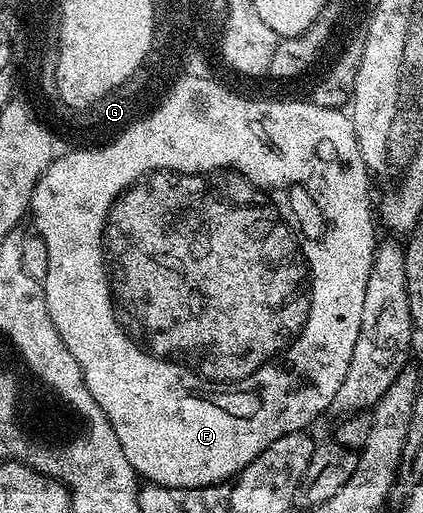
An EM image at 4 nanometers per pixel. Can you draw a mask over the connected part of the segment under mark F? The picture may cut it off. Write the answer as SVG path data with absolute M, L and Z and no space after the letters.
M183 82L183 83L182 83L182 84L181 84L181 85L180 85L180 86L179 86L179 90L175 90L175 91L173 91L173 92L172 92L172 93L171 93L171 98L167 98L167 106L163 106L163 110L159 110L159 114L155 114L155 118L147 118L147 122L139 122L139 126L135 126L135 130L127 130L127 134L123 134L123 138L119 138L119 142L115 142L115 146L110 146L110 147L109 147L109 149L107 149L107 150L94 150L94 152L93 152L93 153L91 153L91 154L77 154L77 153L76 153L76 152L75 152L75 151L74 151L74 149L73 149L73 148L71 148L71 149L68 149L68 150L67 150L67 151L66 151L66 152L65 152L65 154L63 154L63 155L62 155L62 154L63 154L63 153L60 153L60 154L59 154L59 155L58 155L58 157L56 157L56 158L55 158L55 159L54 159L54 160L52 160L52 162L50 162L50 163L49 163L49 165L48 165L48 166L47 166L47 171L45 171L45 173L44 173L44 174L42 174L42 175L41 175L41 177L39 177L39 179L38 179L38 180L37 180L37 184L36 184L36 185L35 185L35 191L34 191L34 192L33 192L33 196L32 196L32 197L31 197L31 208L30 208L30 211L29 211L29 214L30 214L30 217L31 217L31 218L32 218L32 219L33 219L33 218L34 218L34 217L35 217L35 230L36 230L36 232L37 232L37 233L39 233L39 238L40 238L40 240L41 240L41 241L43 241L43 246L44 246L44 248L45 248L45 249L47 249L47 275L45 275L45 276L44 276L44 275L42 275L42 278L41 278L41 281L42 281L42 283L43 283L43 291L44 291L44 292L45 292L45 300L46 300L46 301L47 301L47 307L48 307L48 308L49 308L49 316L50 316L50 317L51 317L51 319L52 319L52 320L53 320L53 324L54 324L54 325L55 325L55 327L56 327L56 328L57 328L57 332L58 332L58 333L59 333L59 335L60 335L60 336L61 336L61 340L65 340L65 344L66 344L66 345L67 345L67 347L68 347L68 348L69 348L69 352L73 352L73 360L77 360L77 364L78 364L78 365L79 365L79 367L80 367L80 368L81 368L81 372L82 372L82 373L83 373L83 379L84 379L84 380L85 380L85 384L86 384L86 385L87 385L87 387L88 387L88 388L89 388L89 392L90 392L90 393L91 393L91 395L92 395L92 396L93 396L93 400L97 400L97 404L98 404L98 405L99 405L99 407L100 407L100 408L101 408L101 412L105 412L105 416L106 416L106 417L107 417L107 419L108 419L108 420L109 420L109 424L110 424L110 425L111 425L111 427L112 427L112 428L113 428L113 432L117 432L117 440L121 440L121 448L122 448L122 450L124 450L124 452L125 452L125 460L129 460L129 464L130 464L130 465L131 465L131 466L132 466L132 467L133 467L133 468L134 468L134 469L135 469L135 472L136 472L136 475L139 475L139 476L142 476L142 477L143 477L143 478L144 478L144 479L146 479L146 481L147 481L147 482L148 482L148 483L151 483L151 484L154 484L154 485L156 485L156 486L167 486L167 487L168 487L168 488L170 488L170 489L171 489L171 490L174 490L174 491L176 491L176 492L182 492L182 491L185 491L185 490L188 490L188 489L189 489L189 488L201 488L201 487L202 487L202 486L204 486L204 485L205 485L205 484L217 484L217 483L218 483L218 482L227 482L227 481L228 481L228 480L231 480L231 479L234 479L234 478L235 478L235 477L236 477L236 476L238 476L238 475L239 475L239 474L240 474L240 473L241 473L241 471L243 471L243 469L244 469L244 468L246 468L246 466L248 466L248 464L249 464L249 463L251 463L251 461L252 461L252 460L254 460L254 458L256 458L256 457L257 457L257 456L261 456L261 452L265 452L265 448L269 448L269 444L273 444L273 440L281 440L281 436L285 436L285 435L286 435L286 434L288 434L288 433L289 433L289 432L297 432L297 431L298 431L298 430L302 430L302 431L306 431L306 430L307 430L307 429L308 429L308 427L307 427L307 425L309 425L309 424L310 424L310 422L311 422L311 421L313 421L313 420L314 420L314 418L315 418L315 417L317 417L317 416L318 416L318 414L324 414L324 415L326 415L326 414L327 414L327 413L328 413L328 410L329 410L329 407L330 407L330 404L331 404L331 401L332 401L332 400L333 400L333 396L337 396L337 388L341 388L341 380L345 380L345 372L349 372L349 360L350 360L350 359L351 359L351 357L352 357L352 356L353 356L353 344L357 344L357 332L361 332L361 308L365 308L365 284L369 284L369 272L370 272L370 271L371 271L371 265L372 265L372 264L373 264L373 260L374 260L374 259L375 259L375 251L376 251L376 249L377 249L377 241L376 241L376 242L375 242L375 226L376 226L376 230L377 230L377 218L376 218L376 215L375 215L375 214L374 214L374 213L373 213L373 182L372 182L372 179L371 179L371 178L370 178L370 177L369 177L369 175L368 175L368 172L367 172L367 165L366 165L366 164L365 164L365 160L364 160L364 159L363 159L363 157L362 157L362 156L361 156L361 148L360 148L360 147L359 147L359 145L358 145L358 144L357 144L357 136L356 136L356 135L355 135L355 129L354 129L354 128L353 128L353 124L352 124L352 123L351 123L351 119L350 119L350 117L348 117L348 115L347 115L347 114L346 114L346 113L344 113L344 111L343 111L343 110L342 110L342 109L337 109L337 110L330 110L330 109L329 109L329 108L321 108L321 107L320 107L320 106L315 106L315 105L314 105L314 104L312 104L312 103L311 103L311 102L310 102L310 100L303 100L303 102L302 102L302 100L295 100L295 102L294 102L294 103L293 103L293 104L292 104L292 105L291 105L291 106L263 106L263 105L261 105L261 104L254 104L254 103L244 103L244 102L239 102L239 100L238 100L238 99L235 99L235 98L231 98L231 94L223 94L223 92L222 92L222 91L221 91L221 90L215 90L215 86L211 86L211 85L210 85L210 84L209 84L209 83L207 83L207 82Z

